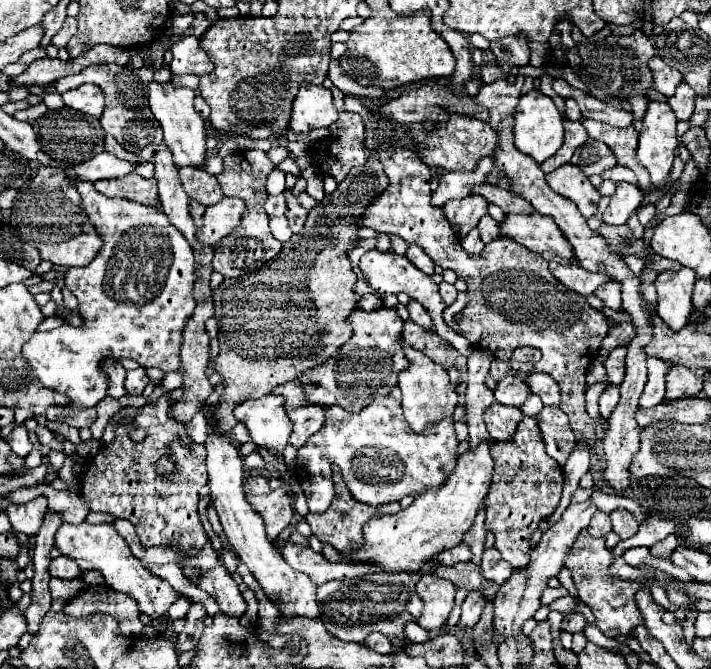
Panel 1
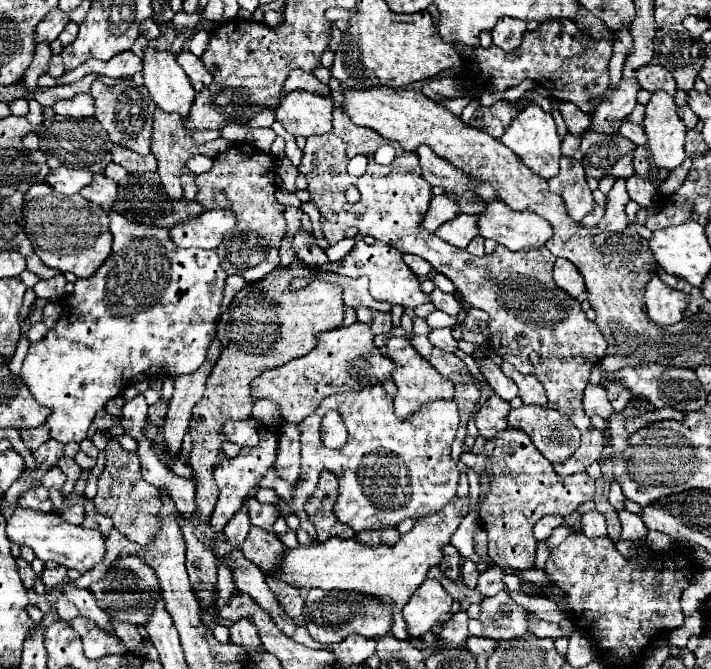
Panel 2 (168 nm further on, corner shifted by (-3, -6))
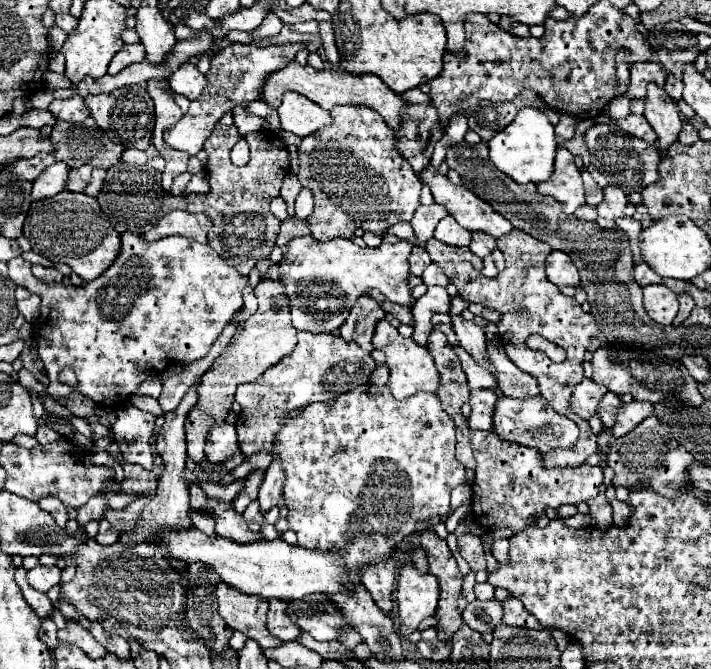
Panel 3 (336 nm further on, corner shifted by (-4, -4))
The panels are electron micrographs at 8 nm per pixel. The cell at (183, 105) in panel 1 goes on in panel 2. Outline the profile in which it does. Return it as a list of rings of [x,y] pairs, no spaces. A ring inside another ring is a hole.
[[[149,44],[143,58],[143,76],[149,96],[159,110],[177,112],[183,120],[189,116],[195,90],[173,54],[157,52],[153,44]]]

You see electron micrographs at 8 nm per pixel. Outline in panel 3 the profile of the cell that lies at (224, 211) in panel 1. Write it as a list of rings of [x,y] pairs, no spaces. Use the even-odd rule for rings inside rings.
[[[172,210],[168,212],[154,228],[142,232],[142,238],[152,242],[160,240],[164,236],[186,236],[198,242],[206,242],[206,234],[210,230],[210,218],[202,214],[190,214],[182,210]]]

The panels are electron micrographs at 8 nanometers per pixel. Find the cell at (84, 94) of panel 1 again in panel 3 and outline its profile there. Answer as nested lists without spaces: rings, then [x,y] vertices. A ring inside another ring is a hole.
[[[78,94],[74,98],[68,98],[68,100],[54,100],[48,106],[48,112],[52,112],[58,120],[66,120],[66,122],[72,122],[72,124],[80,124],[88,118],[84,98],[78,96]]]

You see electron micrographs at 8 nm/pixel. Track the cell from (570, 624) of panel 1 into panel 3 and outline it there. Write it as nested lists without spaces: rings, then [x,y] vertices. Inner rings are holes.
[[[506,598],[502,602],[502,622],[510,624],[510,626],[528,626],[528,628],[538,628],[538,622],[534,620],[534,616],[528,616],[528,612],[522,608],[522,602],[516,598]]]

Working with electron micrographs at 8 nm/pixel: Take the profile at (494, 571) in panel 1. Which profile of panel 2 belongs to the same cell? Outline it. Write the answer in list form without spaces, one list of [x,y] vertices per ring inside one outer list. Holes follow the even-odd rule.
[[[495,564],[495,566],[487,568],[485,572],[479,574],[477,590],[479,590],[483,596],[493,596],[493,594],[497,594],[499,590],[505,590],[503,576],[505,576],[505,570],[503,570],[501,566]]]

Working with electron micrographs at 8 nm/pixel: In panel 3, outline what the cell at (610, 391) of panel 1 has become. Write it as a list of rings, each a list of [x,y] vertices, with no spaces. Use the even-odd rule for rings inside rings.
[[[584,378],[580,384],[574,386],[572,390],[572,398],[570,398],[570,408],[574,414],[578,414],[580,418],[590,418],[596,414],[598,408],[598,400],[608,392],[608,388],[604,388],[602,384],[592,382],[590,378]]]

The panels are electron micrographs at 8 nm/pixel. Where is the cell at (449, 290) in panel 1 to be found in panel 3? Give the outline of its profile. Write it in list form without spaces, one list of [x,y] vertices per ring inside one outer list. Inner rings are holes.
[[[428,286],[426,294],[414,302],[412,316],[414,316],[414,336],[412,340],[420,346],[428,344],[428,336],[432,332],[432,314],[436,312],[450,312],[450,296],[442,286]]]

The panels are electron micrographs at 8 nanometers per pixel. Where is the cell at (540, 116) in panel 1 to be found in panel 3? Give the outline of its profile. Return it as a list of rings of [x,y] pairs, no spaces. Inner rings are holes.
[[[522,108],[512,124],[508,124],[502,132],[492,136],[488,140],[490,160],[492,164],[510,176],[518,184],[538,184],[550,178],[554,170],[554,152],[556,152],[556,140],[554,140],[554,126],[550,124],[548,116],[536,108]]]

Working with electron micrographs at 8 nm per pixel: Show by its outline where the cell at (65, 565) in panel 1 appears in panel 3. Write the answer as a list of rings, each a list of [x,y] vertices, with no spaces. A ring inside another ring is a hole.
[[[36,566],[28,572],[28,584],[38,592],[48,592],[52,586],[60,584],[60,568],[58,566]]]

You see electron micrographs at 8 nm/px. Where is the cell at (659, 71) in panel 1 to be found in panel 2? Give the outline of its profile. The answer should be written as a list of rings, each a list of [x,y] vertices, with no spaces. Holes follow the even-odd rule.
[[[655,64],[641,66],[641,70],[637,70],[637,78],[639,78],[641,88],[645,88],[649,92],[665,90],[669,96],[675,96],[675,92],[677,92],[677,84],[675,84],[671,72],[663,66],[655,66]]]

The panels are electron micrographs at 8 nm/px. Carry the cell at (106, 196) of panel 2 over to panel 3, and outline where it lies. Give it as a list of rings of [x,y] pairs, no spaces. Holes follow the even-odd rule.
[[[84,164],[80,168],[70,168],[70,176],[66,178],[66,190],[70,192],[84,192],[86,184],[90,182],[90,172],[92,172],[92,166],[90,164]]]

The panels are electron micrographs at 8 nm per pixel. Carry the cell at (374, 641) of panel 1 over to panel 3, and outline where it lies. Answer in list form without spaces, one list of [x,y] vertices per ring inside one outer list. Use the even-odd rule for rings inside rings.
[[[344,628],[344,634],[340,636],[340,642],[346,646],[346,648],[350,648],[350,650],[354,650],[360,642],[362,642],[362,638],[358,636],[358,632],[354,632],[354,628]]]

